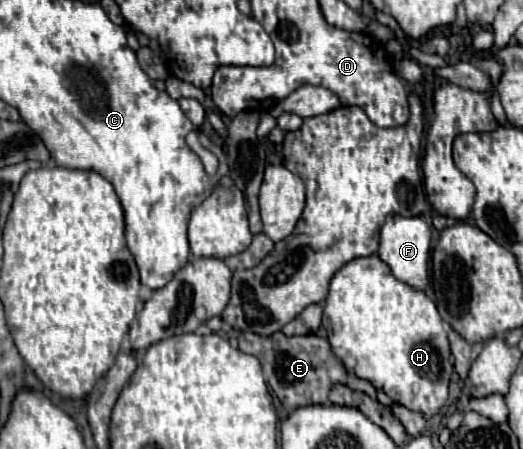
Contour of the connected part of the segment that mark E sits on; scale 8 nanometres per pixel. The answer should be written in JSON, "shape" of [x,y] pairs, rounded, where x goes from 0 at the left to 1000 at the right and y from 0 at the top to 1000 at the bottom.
{"shape":[[[459,739],[455,775],[497,802],[509,851],[551,913],[566,913],[574,900],[623,895],[631,855],[639,851],[665,855],[677,869],[696,869],[704,882],[719,886],[715,860],[704,846],[669,833],[658,811],[635,788],[631,762],[623,753],[608,753],[604,744],[547,748],[543,739],[524,739],[520,748],[489,748],[482,739]]]}

